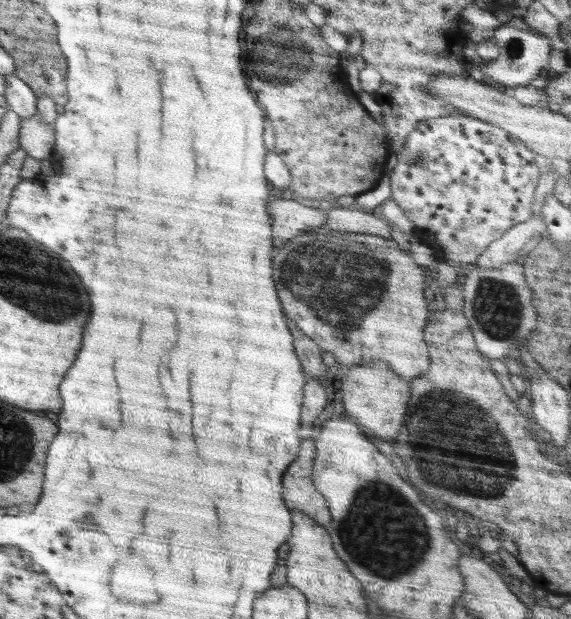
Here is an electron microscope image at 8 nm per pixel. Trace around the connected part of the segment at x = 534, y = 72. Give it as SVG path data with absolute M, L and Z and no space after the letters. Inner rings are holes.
M501 25L494 31L493 40L498 44L499 54L488 62L477 62L477 66L480 71L485 75L486 79L493 79L499 83L499 86L505 87L505 89L514 89L517 86L529 85L529 83L534 79L539 77L539 72L542 68L546 68L551 49L551 42L543 33L537 30L517 30L517 28L512 28L511 26Z

